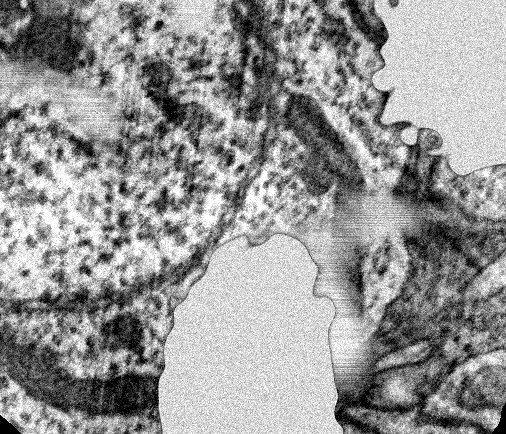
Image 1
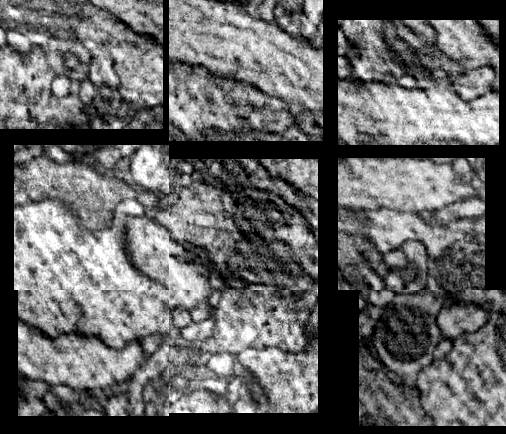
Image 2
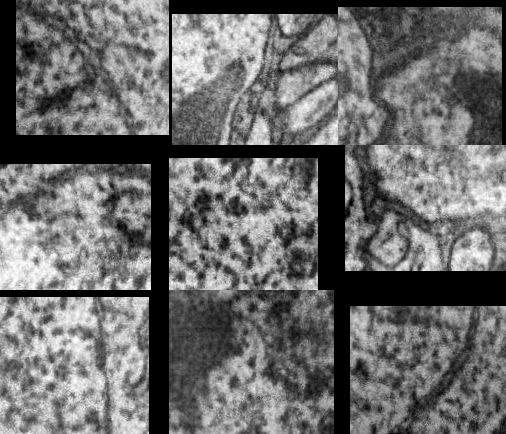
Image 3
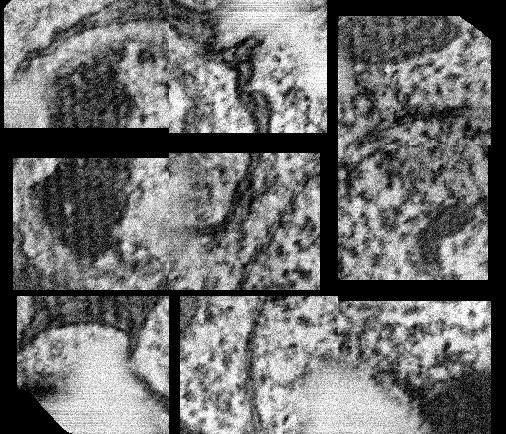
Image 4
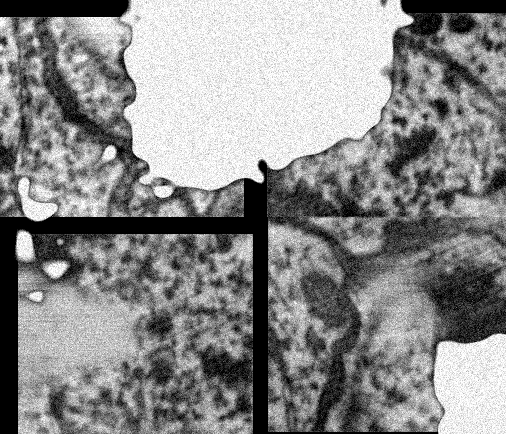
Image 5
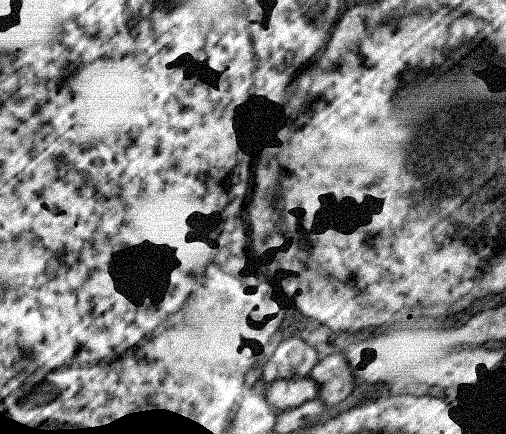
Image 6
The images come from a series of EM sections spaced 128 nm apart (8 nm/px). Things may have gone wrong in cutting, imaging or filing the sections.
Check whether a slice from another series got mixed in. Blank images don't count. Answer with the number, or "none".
2

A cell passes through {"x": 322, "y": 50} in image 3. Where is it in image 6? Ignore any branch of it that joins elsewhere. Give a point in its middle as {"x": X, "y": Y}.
{"x": 284, "y": 395}

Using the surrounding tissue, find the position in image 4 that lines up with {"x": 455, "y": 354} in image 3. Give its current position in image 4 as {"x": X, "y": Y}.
{"x": 387, "y": 143}

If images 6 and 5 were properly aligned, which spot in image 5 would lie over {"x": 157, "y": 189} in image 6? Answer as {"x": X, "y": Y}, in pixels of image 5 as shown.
{"x": 229, "y": 307}

